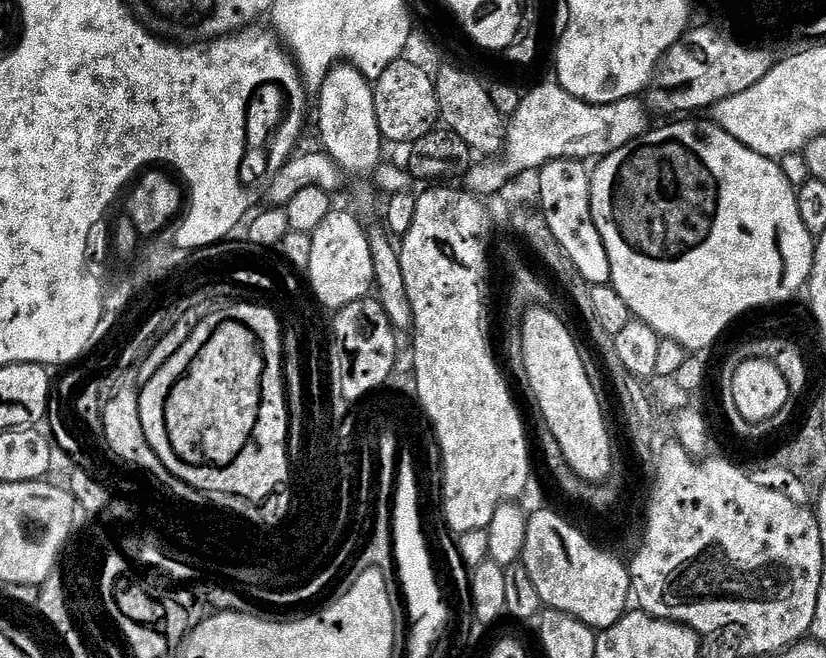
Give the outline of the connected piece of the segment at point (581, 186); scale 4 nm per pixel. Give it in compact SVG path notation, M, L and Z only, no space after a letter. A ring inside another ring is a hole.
M583 159L550 160L539 168L538 175L539 208L544 212L551 233L564 249L566 258L574 262L575 269L588 284L611 284L610 258L592 217L589 165Z

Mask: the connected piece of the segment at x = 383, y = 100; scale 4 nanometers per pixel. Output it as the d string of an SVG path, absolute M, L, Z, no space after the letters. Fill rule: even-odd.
M401 58L375 81L376 113L381 137L388 140L415 142L437 127L440 107L436 97L436 81L420 64Z

